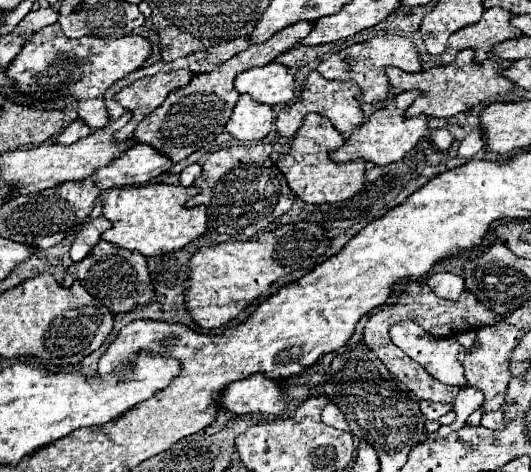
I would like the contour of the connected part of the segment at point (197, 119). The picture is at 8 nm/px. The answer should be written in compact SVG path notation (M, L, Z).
M312 22L292 24L290 28L276 32L270 40L266 40L262 44L252 44L248 50L244 50L244 52L232 56L228 62L216 66L212 72L196 74L188 86L182 86L182 88L176 88L174 92L170 92L170 96L164 100L164 104L138 124L138 128L134 130L134 140L142 142L142 144L150 144L156 152L168 156L172 162L180 162L186 156L190 156L192 152L210 144L218 134L224 132L226 122L232 114L232 108L236 106L236 102L240 98L240 94L232 86L236 74L240 74L252 66L270 64L276 56L284 54L286 50L296 46L302 38L306 38L306 34L310 34L312 26L314 26Z

